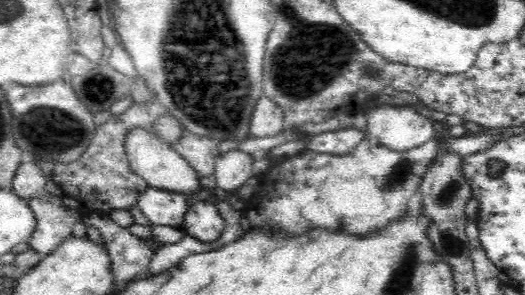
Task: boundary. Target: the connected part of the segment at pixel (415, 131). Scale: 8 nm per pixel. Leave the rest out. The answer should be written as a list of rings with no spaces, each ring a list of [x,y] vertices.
[[[380,105],[374,109],[363,111],[367,119],[367,134],[377,138],[379,142],[394,151],[406,151],[421,146],[434,138],[434,126],[431,118],[420,115],[416,109],[406,105]]]

